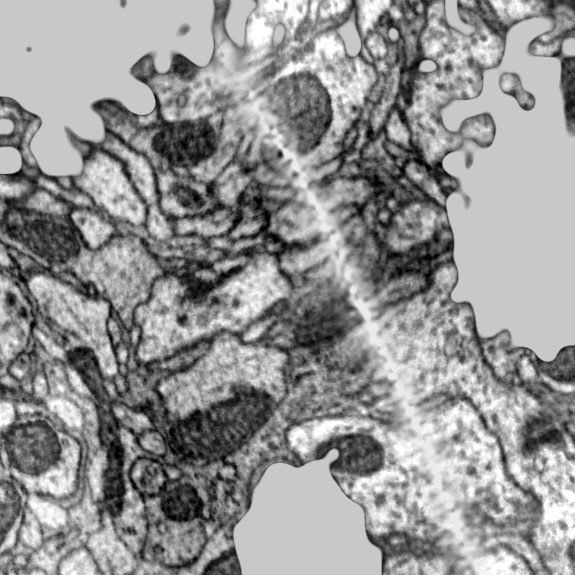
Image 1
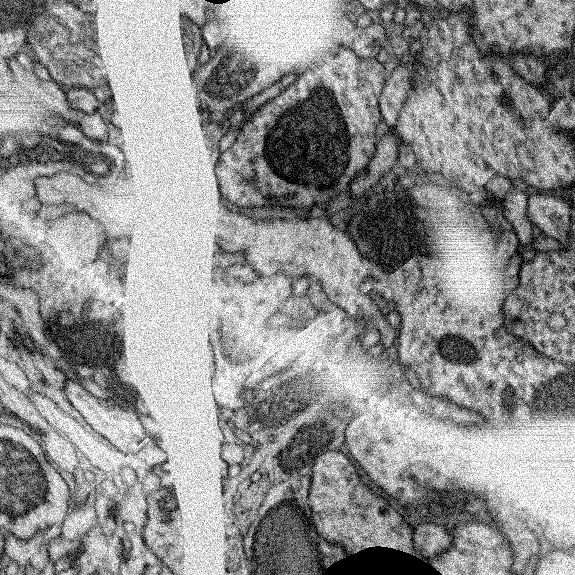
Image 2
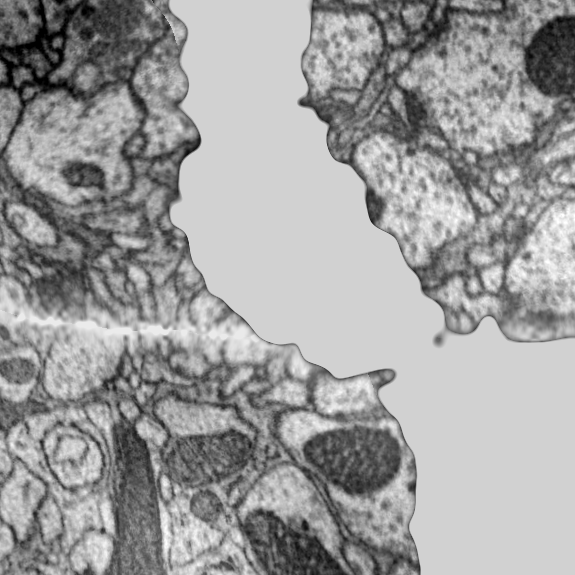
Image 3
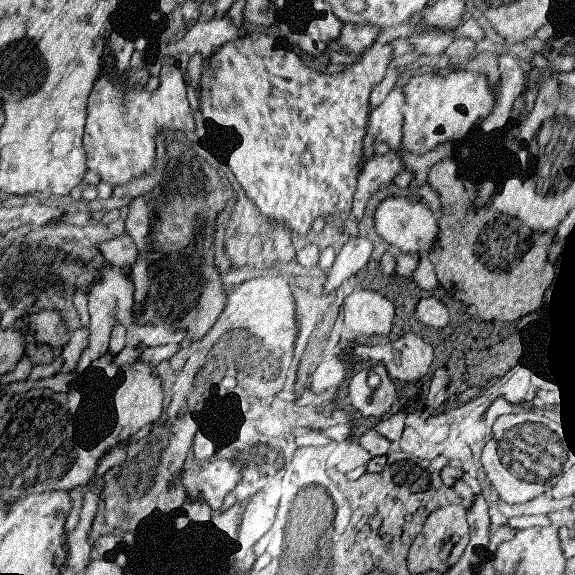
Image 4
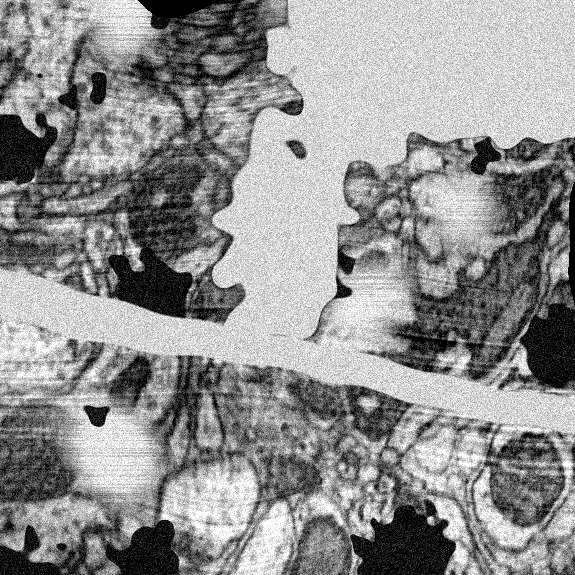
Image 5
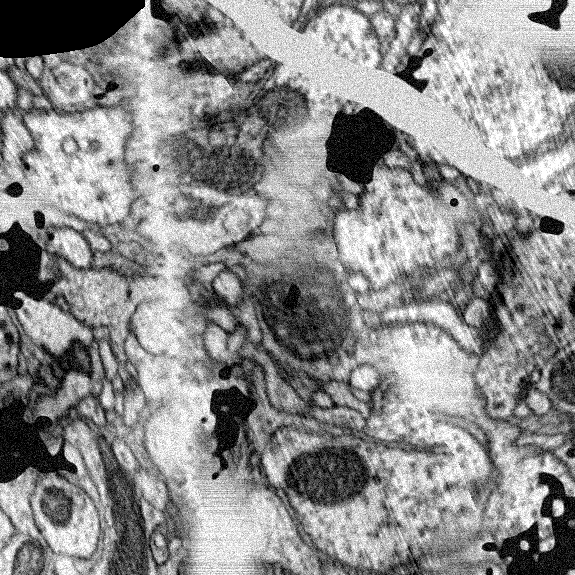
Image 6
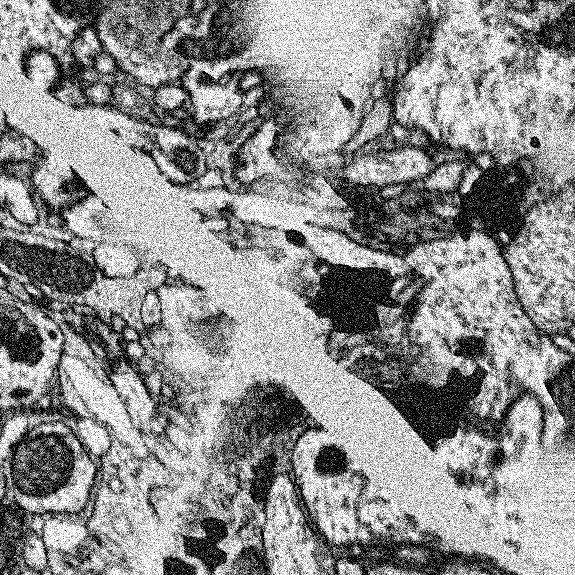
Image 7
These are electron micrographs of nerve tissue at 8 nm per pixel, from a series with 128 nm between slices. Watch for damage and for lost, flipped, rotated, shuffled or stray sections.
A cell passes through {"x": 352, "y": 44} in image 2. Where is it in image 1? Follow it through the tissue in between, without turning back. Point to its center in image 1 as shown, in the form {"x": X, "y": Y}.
{"x": 377, "y": 45}

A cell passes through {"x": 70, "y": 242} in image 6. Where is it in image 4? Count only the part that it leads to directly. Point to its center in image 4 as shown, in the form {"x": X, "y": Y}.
{"x": 407, "y": 226}

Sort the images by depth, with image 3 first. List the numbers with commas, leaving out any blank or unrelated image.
3, 6, 1, 7, 2, 5, 4

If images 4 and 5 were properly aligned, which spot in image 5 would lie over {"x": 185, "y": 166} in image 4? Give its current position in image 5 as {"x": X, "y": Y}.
{"x": 167, "y": 154}

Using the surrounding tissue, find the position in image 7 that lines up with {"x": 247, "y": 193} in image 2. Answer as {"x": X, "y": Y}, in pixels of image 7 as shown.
{"x": 247, "y": 182}

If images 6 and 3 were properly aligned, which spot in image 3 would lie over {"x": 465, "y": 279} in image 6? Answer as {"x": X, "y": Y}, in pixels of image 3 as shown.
{"x": 463, "y": 254}

